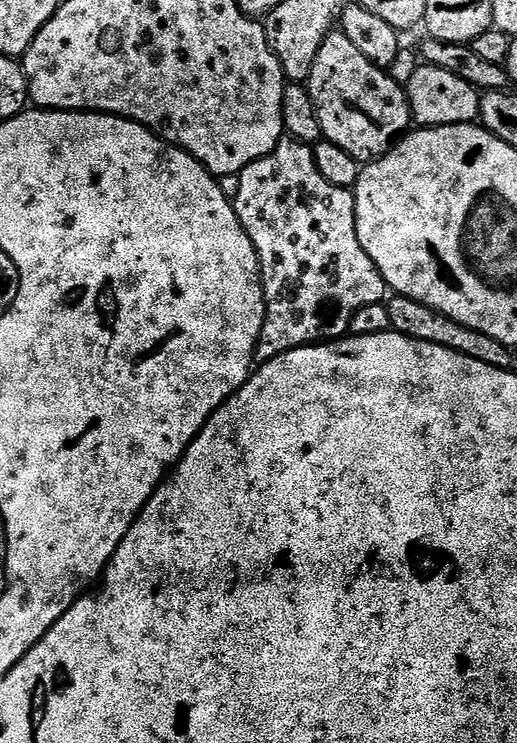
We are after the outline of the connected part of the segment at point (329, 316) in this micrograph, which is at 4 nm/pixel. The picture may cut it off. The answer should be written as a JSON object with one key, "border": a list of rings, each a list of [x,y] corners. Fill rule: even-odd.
{"border":[[[291,138],[280,139],[270,154],[242,169],[236,182],[234,207],[250,242],[254,242],[264,287],[264,325],[256,347],[257,365],[295,348],[347,337],[352,316],[358,314],[362,306],[385,303],[390,292],[388,284],[378,266],[374,266],[370,254],[362,250],[362,242],[358,242],[355,195],[322,178],[309,145]]]}

